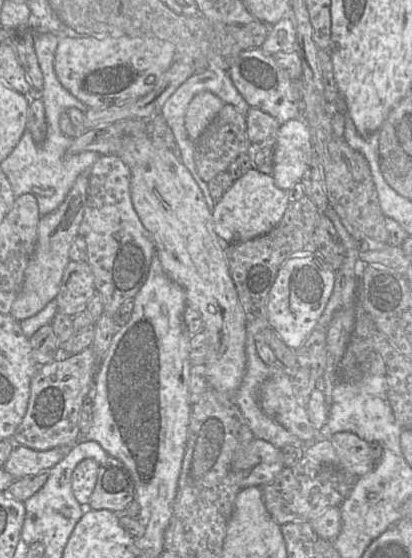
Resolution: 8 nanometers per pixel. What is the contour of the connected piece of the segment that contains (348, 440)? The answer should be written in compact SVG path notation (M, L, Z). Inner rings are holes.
M332 433L329 440L332 442L341 465L357 477L367 474L375 467L376 463L371 456L369 443L356 434Z

